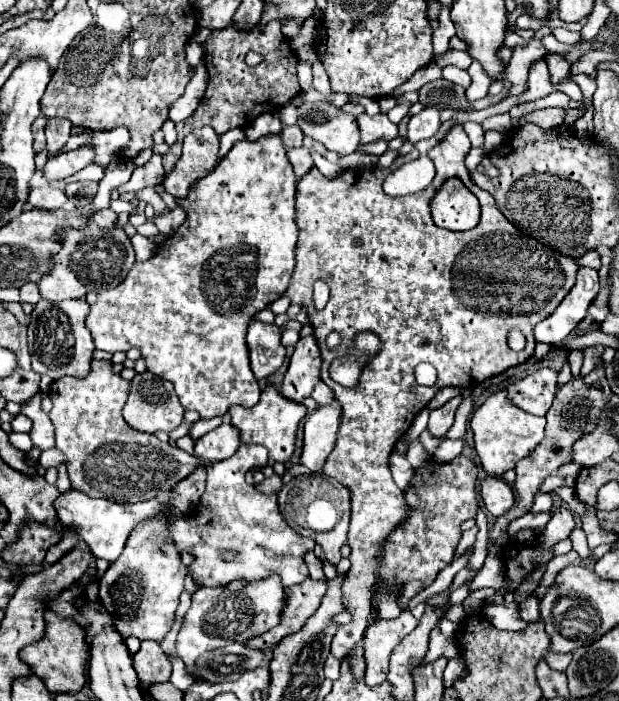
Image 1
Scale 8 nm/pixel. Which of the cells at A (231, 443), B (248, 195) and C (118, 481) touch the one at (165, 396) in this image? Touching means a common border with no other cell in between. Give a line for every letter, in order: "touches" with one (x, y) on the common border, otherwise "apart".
A: apart
B: touches (172, 387)
C: touches (124, 418)

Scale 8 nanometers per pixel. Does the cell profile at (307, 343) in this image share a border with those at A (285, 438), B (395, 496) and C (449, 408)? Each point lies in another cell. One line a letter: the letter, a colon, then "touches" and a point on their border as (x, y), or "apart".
A: touches (288, 399)
B: touches (319, 354)
C: apart

